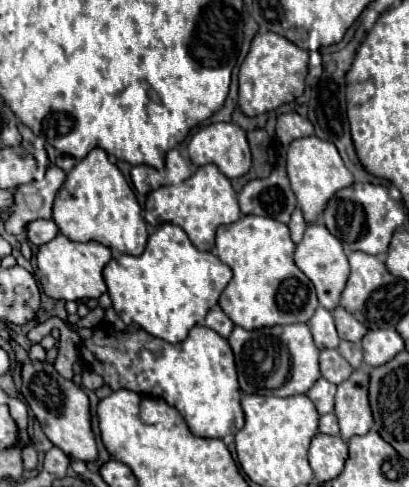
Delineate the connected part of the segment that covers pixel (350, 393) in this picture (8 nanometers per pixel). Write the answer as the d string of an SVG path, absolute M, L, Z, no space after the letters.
M357 368L349 376L349 380L337 386L335 416L339 420L341 438L345 438L345 442L355 434L359 436L367 434L369 428L373 426L371 408L367 400L367 384L369 384L367 368Z

